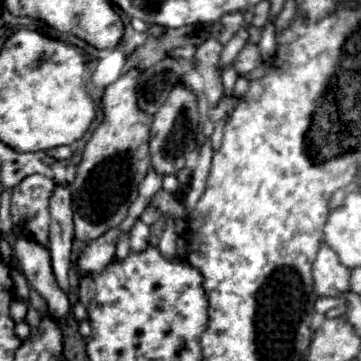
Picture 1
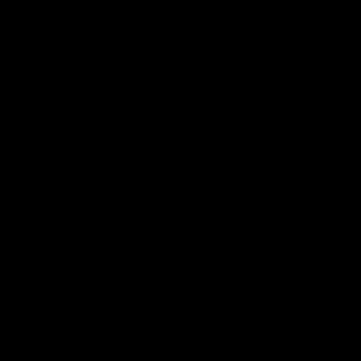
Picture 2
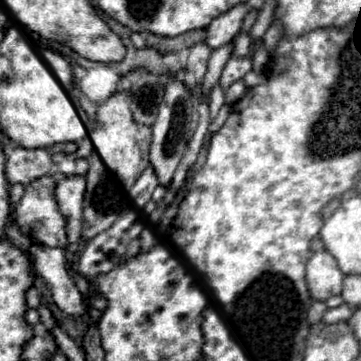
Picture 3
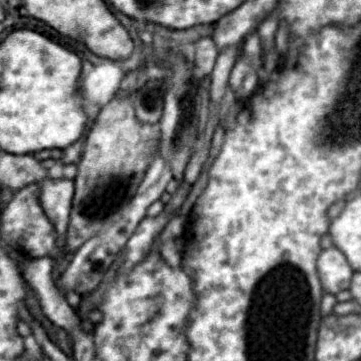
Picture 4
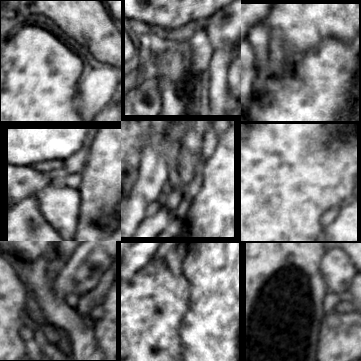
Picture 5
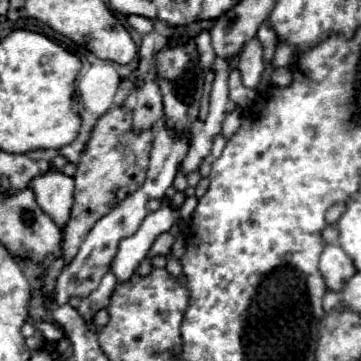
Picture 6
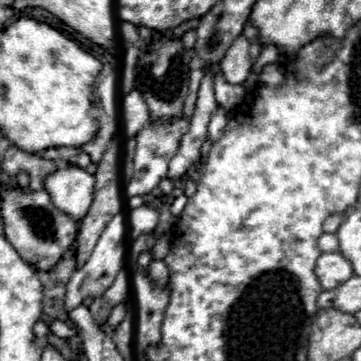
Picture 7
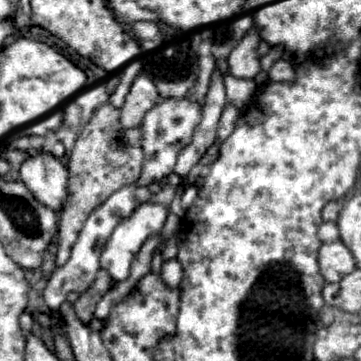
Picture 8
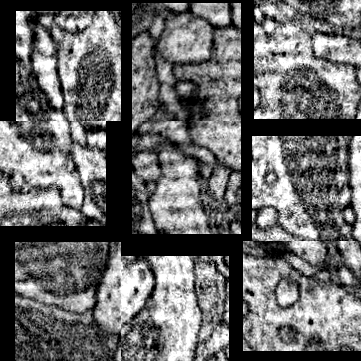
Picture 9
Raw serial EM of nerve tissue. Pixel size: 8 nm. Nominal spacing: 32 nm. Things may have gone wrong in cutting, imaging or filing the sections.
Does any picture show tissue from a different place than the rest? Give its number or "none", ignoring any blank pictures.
9

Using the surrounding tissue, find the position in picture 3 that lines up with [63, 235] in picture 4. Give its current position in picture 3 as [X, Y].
[76, 227]

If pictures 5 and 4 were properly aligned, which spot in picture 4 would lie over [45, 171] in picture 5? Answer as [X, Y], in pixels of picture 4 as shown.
[43, 160]

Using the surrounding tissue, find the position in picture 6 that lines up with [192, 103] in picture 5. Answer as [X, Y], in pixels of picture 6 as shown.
[192, 106]

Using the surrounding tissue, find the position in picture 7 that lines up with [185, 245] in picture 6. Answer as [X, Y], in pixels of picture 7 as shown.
[170, 242]

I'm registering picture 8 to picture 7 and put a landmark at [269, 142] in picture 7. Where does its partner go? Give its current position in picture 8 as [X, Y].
[273, 132]

